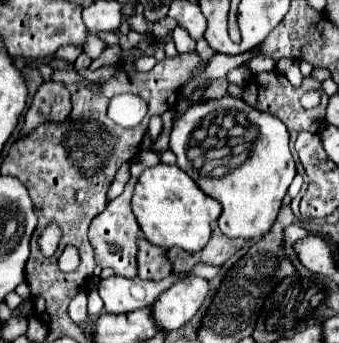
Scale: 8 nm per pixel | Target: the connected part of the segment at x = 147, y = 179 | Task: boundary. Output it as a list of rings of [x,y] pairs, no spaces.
[[[162,165],[146,169],[134,189],[132,197],[132,213],[144,233],[144,237],[158,247],[170,249],[180,247],[188,253],[198,253],[202,247],[206,247],[212,223],[220,217],[220,205],[214,199],[208,199],[194,181],[182,173],[176,165]]]

